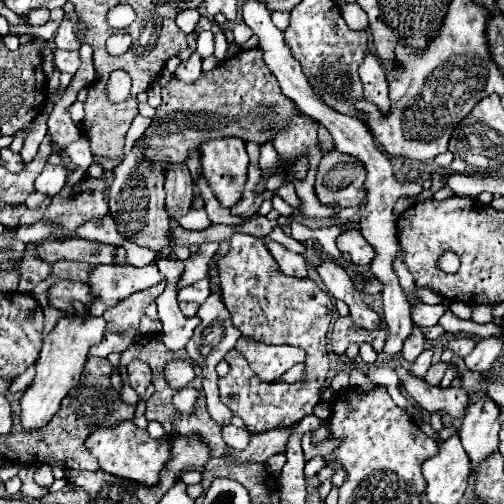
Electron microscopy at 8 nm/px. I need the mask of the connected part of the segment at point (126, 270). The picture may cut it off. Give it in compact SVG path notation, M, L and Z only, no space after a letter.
M96 265L88 275L88 287L96 295L90 315L102 315L128 295L160 283L162 276L156 265L142 269L130 265Z

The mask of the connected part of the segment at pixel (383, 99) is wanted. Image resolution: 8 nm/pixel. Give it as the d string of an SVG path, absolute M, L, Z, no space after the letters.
M368 53L360 65L360 79L364 83L364 99L374 103L384 115L388 115L390 89L388 89L388 81L386 81L386 71L372 53Z

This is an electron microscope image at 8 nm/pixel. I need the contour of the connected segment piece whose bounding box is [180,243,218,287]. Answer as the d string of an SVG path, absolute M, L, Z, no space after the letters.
M202 243L196 253L192 253L186 259L186 269L184 269L184 279L180 279L180 287L192 285L200 279L206 279L208 275L208 261L210 257L218 251L218 243Z

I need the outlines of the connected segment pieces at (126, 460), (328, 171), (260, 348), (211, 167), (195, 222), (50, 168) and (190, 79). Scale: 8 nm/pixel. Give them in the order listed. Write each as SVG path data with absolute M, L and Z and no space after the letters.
M124 421L106 429L96 429L86 439L86 449L96 457L102 471L120 475L124 479L132 479L144 485L154 485L158 481L158 473L170 457L170 441L168 437L152 439L146 429L138 429L134 421Z
M332 149L320 161L316 195L330 207L358 207L364 201L364 179L366 171L358 159Z
M242 337L236 341L234 349L244 355L250 369L262 381L274 381L274 377L280 377L290 367L306 359L302 347L264 345L264 343L256 343L256 339L242 339Z
M238 137L216 139L200 149L204 177L222 207L230 209L242 199L248 173L248 153Z
M192 209L188 211L188 215L180 217L180 225L182 227L188 227L188 229L206 229L210 225L210 219L206 215L198 215L198 213L204 213L204 209Z
M46 165L40 177L36 179L36 191L44 195L58 195L64 189L68 171L60 165Z
M196 51L192 53L190 59L182 61L178 65L178 69L174 71L176 79L180 79L182 83L194 83L200 77L200 73L202 73L202 69L200 69L200 55Z

